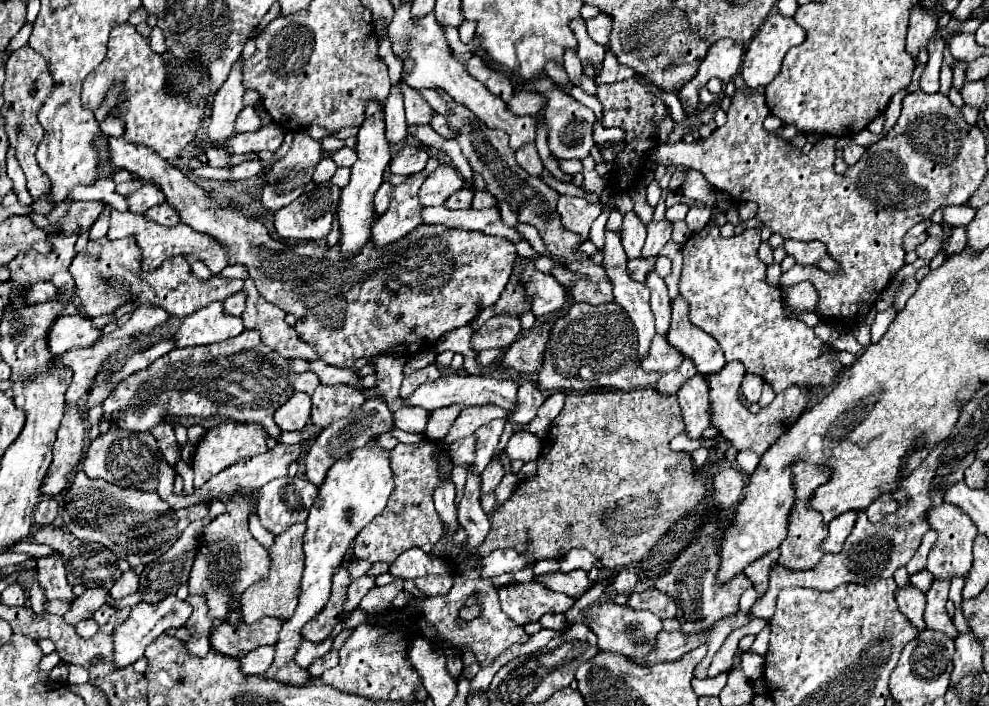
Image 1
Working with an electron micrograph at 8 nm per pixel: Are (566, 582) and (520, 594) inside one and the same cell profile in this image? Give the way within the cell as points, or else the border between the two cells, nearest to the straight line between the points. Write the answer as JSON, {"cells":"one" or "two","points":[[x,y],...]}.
{"cells":"two","points":[[534,580],[536,583],[543,585],[543,588],[549,589],[550,591],[567,593],[570,594],[572,597],[577,598]]}

